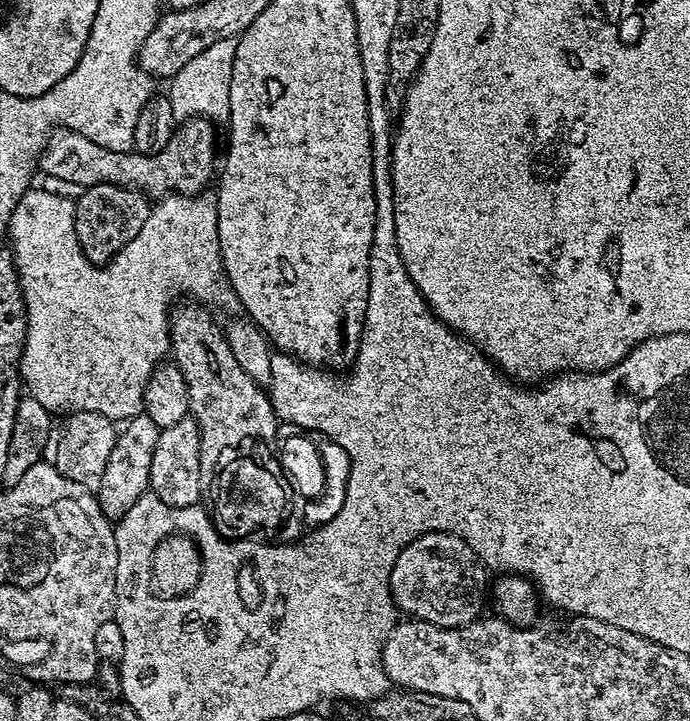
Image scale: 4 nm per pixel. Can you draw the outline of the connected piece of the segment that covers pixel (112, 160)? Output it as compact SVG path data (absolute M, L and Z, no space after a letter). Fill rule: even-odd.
M185 119L163 150L152 156L143 156L135 150L115 152L106 146L98 146L98 142L80 132L59 127L48 137L38 168L41 173L44 171L64 184L77 184L80 190L99 184L117 184L123 188L135 188L149 198L163 198L169 194L198 196L211 180L213 183L218 172L216 128L217 125L211 120Z

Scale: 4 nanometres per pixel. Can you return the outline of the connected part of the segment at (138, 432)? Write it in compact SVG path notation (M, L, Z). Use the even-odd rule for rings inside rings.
M137 414L127 421L125 428L119 429L114 450L110 450L110 458L106 462L106 470L100 479L98 499L102 514L111 522L118 522L142 498L150 488L150 461L154 458L154 446L158 446L160 428L150 422L150 418Z

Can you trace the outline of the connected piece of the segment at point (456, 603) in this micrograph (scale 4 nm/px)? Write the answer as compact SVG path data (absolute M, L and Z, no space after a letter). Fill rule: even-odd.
M428 532L405 546L392 567L390 584L394 589L395 607L405 617L425 620L439 628L461 628L477 619L485 611L484 596L486 600L490 580L468 580L468 576L450 578L456 572L454 556L462 556L462 550L468 554L462 564L466 564L466 560L476 564L480 560L474 550L470 550L470 546L466 546L466 542L453 532ZM456 542L462 542L462 546L456 546Z

